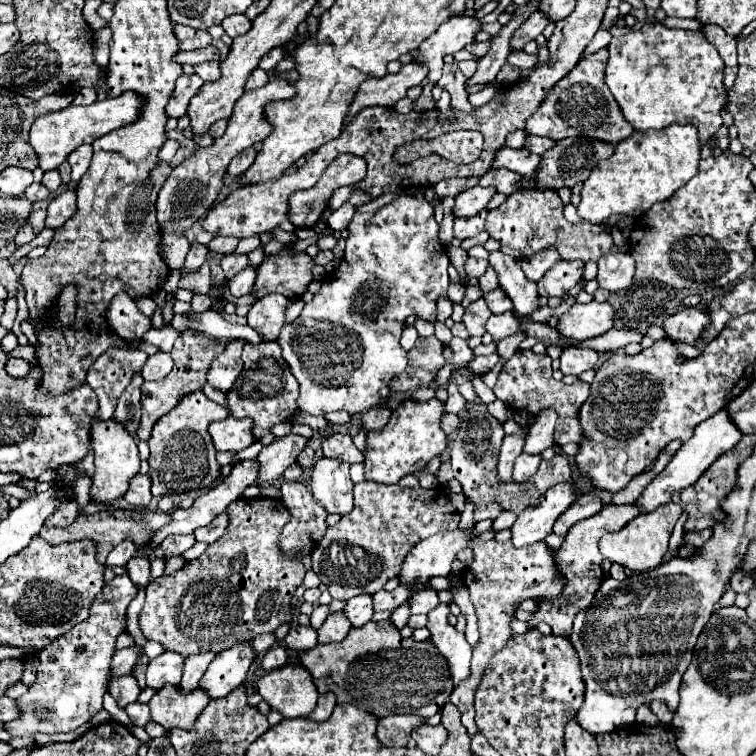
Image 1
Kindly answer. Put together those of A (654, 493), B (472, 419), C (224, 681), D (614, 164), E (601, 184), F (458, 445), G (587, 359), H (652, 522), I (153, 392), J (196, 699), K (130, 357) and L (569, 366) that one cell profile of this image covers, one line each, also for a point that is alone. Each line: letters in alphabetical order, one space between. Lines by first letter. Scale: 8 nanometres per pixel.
A
B F
C
D E
G L
H
I
J
K

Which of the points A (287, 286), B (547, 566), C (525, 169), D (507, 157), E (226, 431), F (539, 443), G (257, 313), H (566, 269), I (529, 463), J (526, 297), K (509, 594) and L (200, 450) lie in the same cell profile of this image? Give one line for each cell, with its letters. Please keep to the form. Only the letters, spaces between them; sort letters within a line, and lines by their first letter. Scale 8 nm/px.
A
B K
C D
E
F
G
H
I
J
L

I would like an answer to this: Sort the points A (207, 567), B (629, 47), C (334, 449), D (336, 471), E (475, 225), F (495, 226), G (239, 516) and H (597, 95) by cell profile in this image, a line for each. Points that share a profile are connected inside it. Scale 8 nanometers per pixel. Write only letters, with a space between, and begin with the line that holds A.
A G
B
C
D
E
F
H

